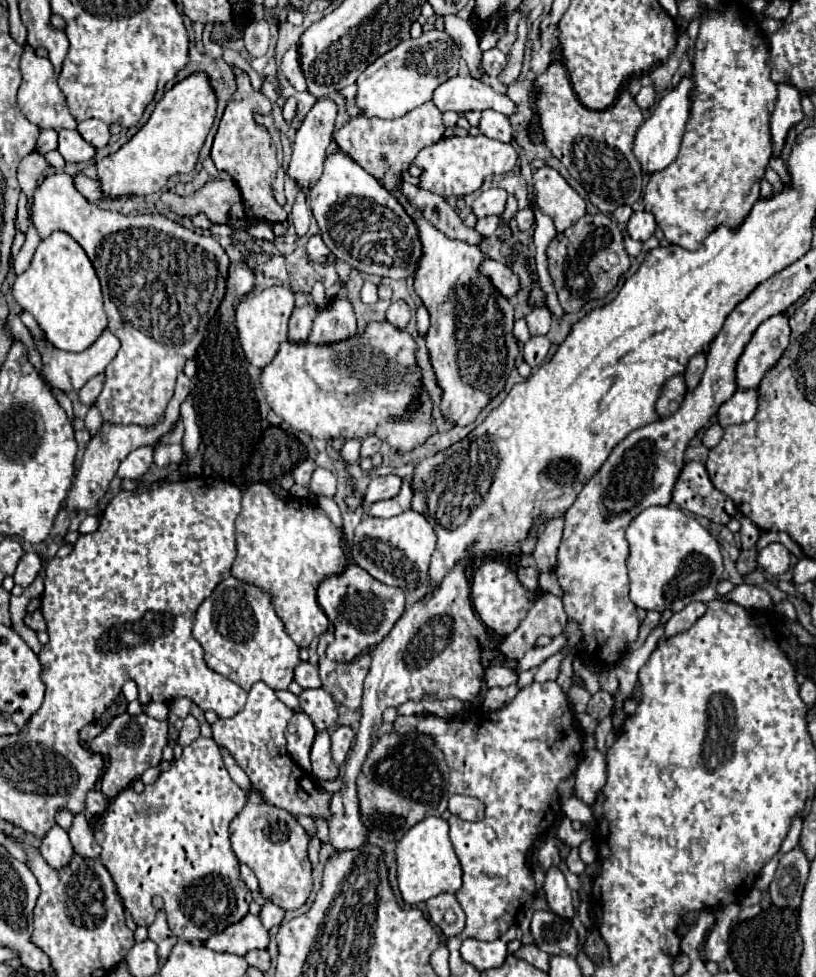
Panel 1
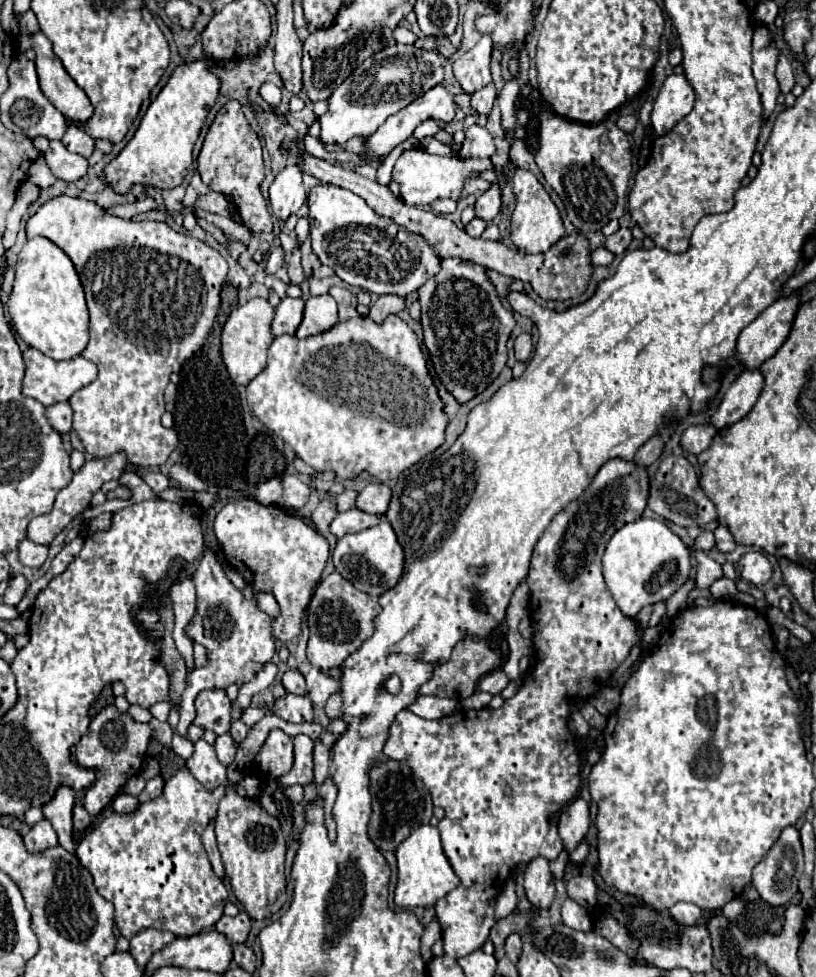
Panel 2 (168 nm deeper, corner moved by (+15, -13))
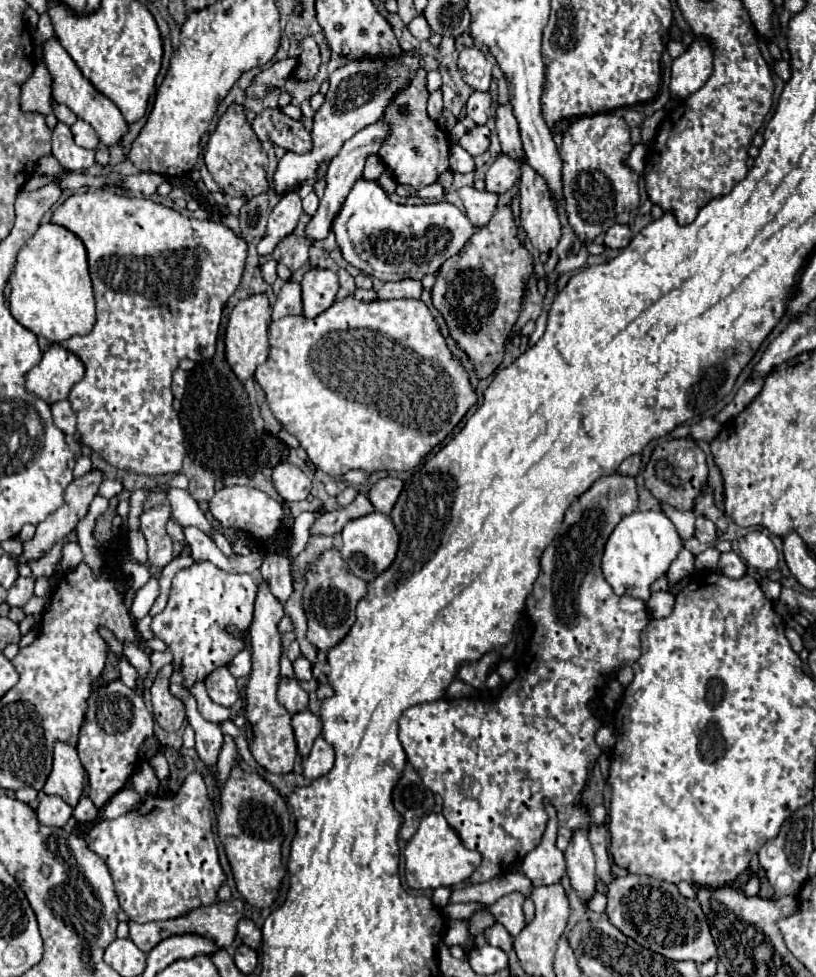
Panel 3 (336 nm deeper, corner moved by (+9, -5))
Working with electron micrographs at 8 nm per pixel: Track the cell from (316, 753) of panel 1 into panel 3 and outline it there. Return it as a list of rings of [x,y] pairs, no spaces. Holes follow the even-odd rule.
[[[306,710],[306,712],[298,712],[292,716],[292,728],[296,734],[298,752],[300,752],[300,756],[306,756],[310,752],[310,746],[322,732],[322,722],[316,714]]]

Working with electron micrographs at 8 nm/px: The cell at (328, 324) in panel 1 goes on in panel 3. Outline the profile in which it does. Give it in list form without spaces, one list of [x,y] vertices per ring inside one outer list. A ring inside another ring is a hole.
[[[310,268],[302,278],[304,316],[314,318],[334,304],[338,292],[338,276],[328,268]]]

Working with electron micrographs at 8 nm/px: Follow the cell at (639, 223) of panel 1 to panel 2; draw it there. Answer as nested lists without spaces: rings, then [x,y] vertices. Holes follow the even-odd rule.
[[[620,228],[616,234],[612,234],[612,236],[606,238],[604,246],[610,252],[614,252],[614,254],[624,254],[628,250],[630,242],[632,242],[632,232],[628,228]]]

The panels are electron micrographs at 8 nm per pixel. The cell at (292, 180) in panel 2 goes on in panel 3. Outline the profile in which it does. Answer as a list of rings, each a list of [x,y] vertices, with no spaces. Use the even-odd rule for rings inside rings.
[[[298,192],[284,194],[284,198],[280,198],[276,208],[268,216],[268,228],[264,238],[258,242],[258,254],[260,256],[272,254],[274,248],[282,242],[282,238],[294,232],[300,214],[302,214],[302,200]]]

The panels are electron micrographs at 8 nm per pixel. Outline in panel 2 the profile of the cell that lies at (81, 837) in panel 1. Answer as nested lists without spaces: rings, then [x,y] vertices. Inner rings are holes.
[[[62,786],[58,788],[52,802],[42,806],[42,812],[56,830],[60,846],[64,846],[68,852],[74,854],[76,844],[72,842],[72,808],[74,808],[74,790]]]

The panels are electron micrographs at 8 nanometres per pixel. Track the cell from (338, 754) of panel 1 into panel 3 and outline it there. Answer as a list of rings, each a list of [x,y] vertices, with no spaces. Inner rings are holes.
[[[318,736],[310,754],[302,758],[302,776],[306,780],[314,780],[326,774],[332,766],[334,766],[334,750],[330,744],[326,744],[322,736]]]

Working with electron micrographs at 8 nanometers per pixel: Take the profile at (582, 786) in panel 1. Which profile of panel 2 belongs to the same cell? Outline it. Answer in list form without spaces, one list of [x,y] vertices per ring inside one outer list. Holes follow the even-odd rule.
[[[576,796],[568,806],[564,806],[558,818],[558,834],[564,840],[564,848],[568,852],[572,852],[580,844],[580,840],[588,832],[588,826],[590,826],[588,802]]]

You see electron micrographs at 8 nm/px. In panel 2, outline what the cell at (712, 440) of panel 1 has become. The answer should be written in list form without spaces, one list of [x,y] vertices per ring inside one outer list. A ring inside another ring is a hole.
[[[698,424],[698,426],[690,426],[684,434],[682,434],[682,448],[690,454],[702,454],[704,450],[708,450],[708,446],[712,444],[716,436],[716,428],[712,424]]]

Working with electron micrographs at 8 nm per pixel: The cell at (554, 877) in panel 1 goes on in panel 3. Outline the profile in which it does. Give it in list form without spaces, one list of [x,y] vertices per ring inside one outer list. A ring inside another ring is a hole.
[[[544,802],[546,812],[548,812],[548,826],[544,832],[542,842],[526,854],[526,858],[522,860],[522,872],[536,884],[556,884],[562,874],[566,872],[566,862],[564,862],[564,854],[562,850],[558,850],[556,846],[556,832],[558,832],[558,818],[556,818],[556,810],[550,802]]]

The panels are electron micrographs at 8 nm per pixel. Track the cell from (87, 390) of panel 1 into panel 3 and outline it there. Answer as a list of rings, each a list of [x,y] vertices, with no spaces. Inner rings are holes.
[[[60,400],[60,402],[52,404],[52,416],[54,416],[54,424],[64,434],[74,434],[74,430],[76,430],[76,414],[72,412],[68,400]]]

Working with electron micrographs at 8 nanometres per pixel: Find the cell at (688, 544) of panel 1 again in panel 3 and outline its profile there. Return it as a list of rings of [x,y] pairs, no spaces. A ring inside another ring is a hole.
[[[632,512],[620,520],[620,524],[606,540],[602,556],[602,574],[618,596],[648,600],[652,582],[668,572],[668,566],[678,556],[680,548],[682,540],[676,528],[662,512]]]

